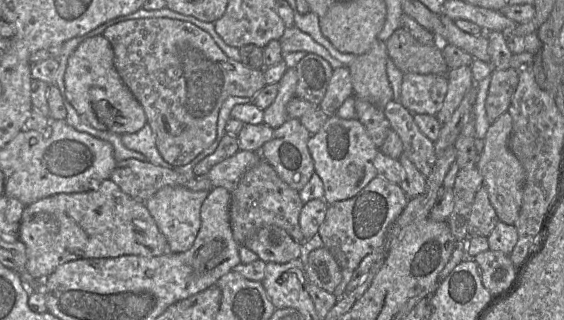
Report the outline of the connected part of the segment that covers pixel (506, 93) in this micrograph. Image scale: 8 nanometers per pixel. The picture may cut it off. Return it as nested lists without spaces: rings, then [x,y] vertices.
[[[514,68],[494,69],[486,98],[486,115],[490,125],[509,109],[519,83],[519,71]]]

